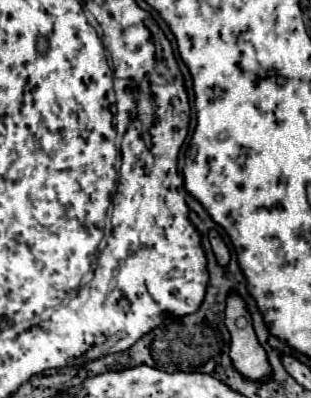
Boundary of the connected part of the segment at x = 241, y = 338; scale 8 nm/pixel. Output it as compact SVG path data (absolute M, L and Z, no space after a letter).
M230 295L226 303L226 327L230 331L230 359L244 379L268 381L272 379L272 367L266 351L256 339L252 319L238 295Z

